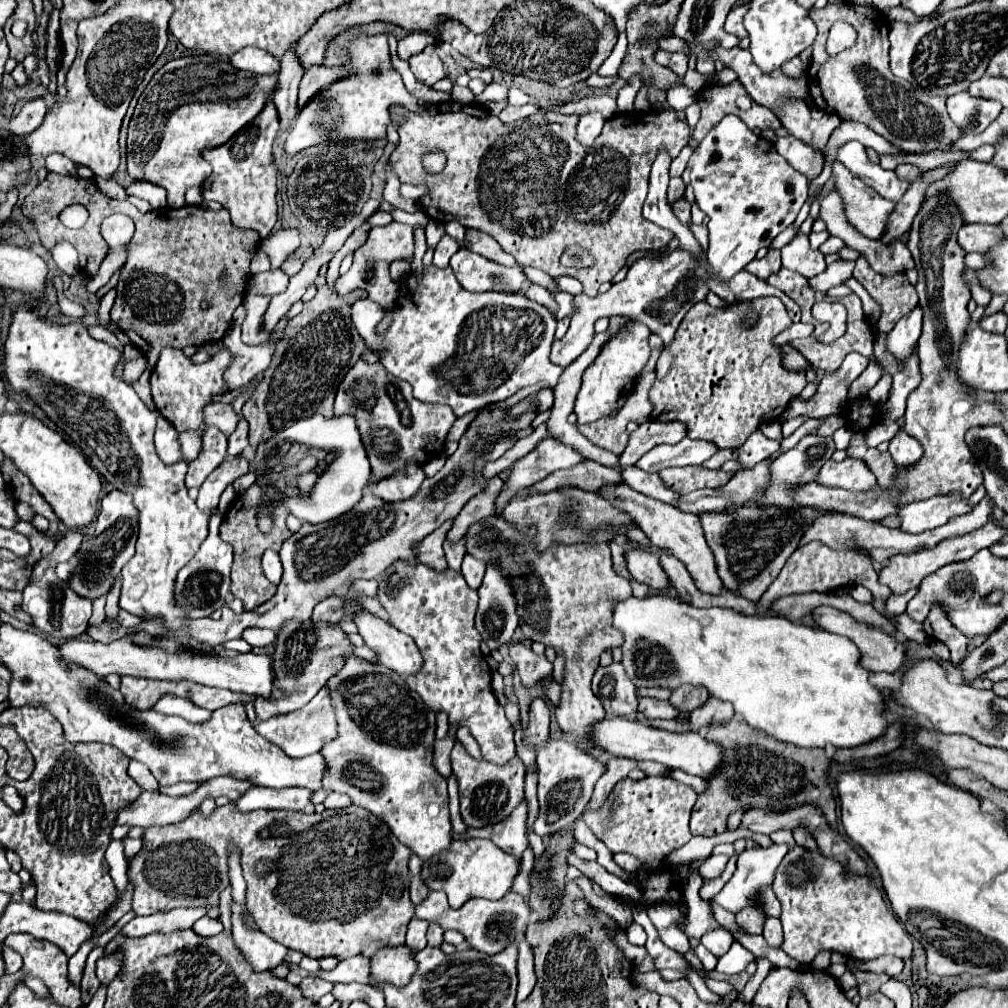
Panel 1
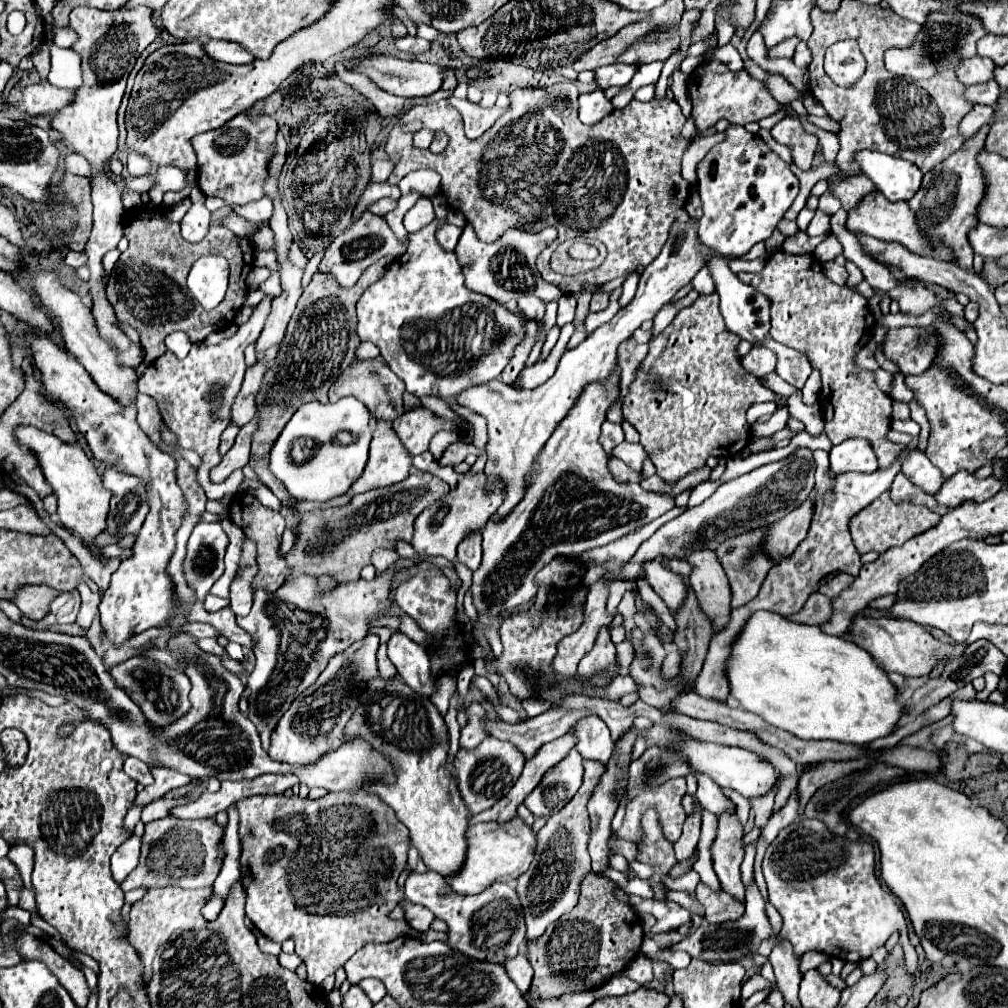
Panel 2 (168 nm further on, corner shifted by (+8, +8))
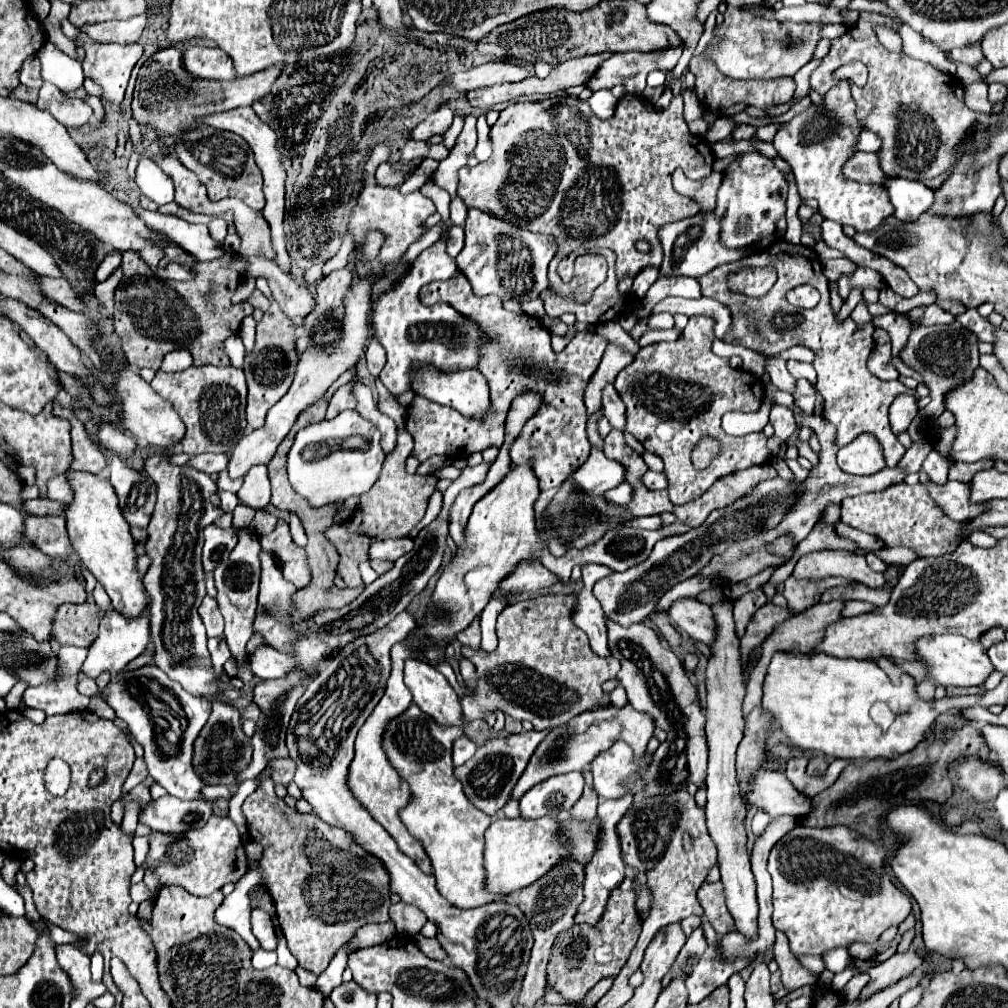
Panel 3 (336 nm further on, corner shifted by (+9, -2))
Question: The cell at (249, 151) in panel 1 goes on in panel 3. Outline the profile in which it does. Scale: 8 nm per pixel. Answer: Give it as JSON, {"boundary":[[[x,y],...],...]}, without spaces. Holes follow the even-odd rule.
{"boundary":[[[213,127],[189,129],[177,139],[175,153],[177,153],[177,159],[189,171],[193,171],[199,177],[199,181],[207,187],[207,195],[211,201],[237,197],[253,209],[265,207],[265,197],[261,189],[263,177],[259,173],[259,167],[255,165],[251,147],[247,145],[247,141],[243,141],[243,137],[229,131],[217,131]]]}

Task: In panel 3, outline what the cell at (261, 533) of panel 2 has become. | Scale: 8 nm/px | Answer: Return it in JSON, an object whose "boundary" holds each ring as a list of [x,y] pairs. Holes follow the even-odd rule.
{"boundary":[[[281,519],[277,529],[269,535],[261,535],[261,547],[265,551],[273,551],[281,561],[281,569],[287,581],[291,581],[297,589],[303,589],[311,583],[311,571],[307,565],[307,555],[301,547],[297,547],[291,539],[289,525]]]}

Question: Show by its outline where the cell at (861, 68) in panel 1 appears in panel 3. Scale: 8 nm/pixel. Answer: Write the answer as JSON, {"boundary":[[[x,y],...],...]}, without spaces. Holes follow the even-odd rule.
{"boundary":[[[863,11],[855,27],[851,27],[843,37],[831,41],[829,55],[811,75],[811,87],[819,95],[825,95],[837,83],[835,71],[839,67],[851,61],[861,61],[867,65],[867,85],[863,89],[855,89],[857,119],[863,129],[871,129],[883,139],[883,147],[877,153],[881,159],[881,169],[887,175],[917,181],[937,177],[939,173],[949,171],[955,165],[955,159],[965,153],[965,145],[971,139],[975,125],[989,125],[993,117],[991,113],[971,111],[965,105],[965,87],[957,77],[945,75],[933,65],[909,55],[887,51],[879,43],[873,31],[873,23],[887,23],[891,29],[897,29],[901,25],[901,21],[895,21],[891,17]]]}

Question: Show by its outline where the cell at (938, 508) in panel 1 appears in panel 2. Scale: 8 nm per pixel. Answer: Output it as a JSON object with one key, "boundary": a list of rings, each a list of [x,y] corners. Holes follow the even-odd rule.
{"boundary":[[[958,471],[956,475],[948,477],[944,481],[944,485],[940,487],[940,491],[934,495],[938,505],[946,505],[948,509],[954,509],[958,505],[962,505],[964,501],[986,501],[990,497],[994,497],[1000,491],[1000,481],[994,477],[986,477],[986,479],[976,479],[974,475],[966,473],[966,471]]]}

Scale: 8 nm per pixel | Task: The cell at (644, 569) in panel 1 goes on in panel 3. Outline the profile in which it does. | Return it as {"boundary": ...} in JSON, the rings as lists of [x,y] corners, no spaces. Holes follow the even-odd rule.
{"boundary":[[[679,599],[671,605],[669,617],[677,625],[677,629],[687,633],[691,639],[713,645],[715,619],[709,605],[699,603],[697,599]]]}

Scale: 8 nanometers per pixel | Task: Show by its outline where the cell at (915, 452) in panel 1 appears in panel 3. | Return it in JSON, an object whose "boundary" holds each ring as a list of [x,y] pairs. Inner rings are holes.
{"boundary":[[[947,481],[945,485],[929,483],[927,489],[929,489],[931,497],[941,505],[941,509],[953,521],[967,521],[967,519],[975,517],[975,513],[979,513],[979,509],[983,509],[983,503],[971,505],[971,501],[967,501],[967,497],[969,497],[967,483],[961,483],[961,481]]]}

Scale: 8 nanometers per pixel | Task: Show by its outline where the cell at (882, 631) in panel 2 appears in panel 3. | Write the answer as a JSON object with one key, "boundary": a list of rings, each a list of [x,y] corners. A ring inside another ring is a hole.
{"boundary":[[[959,635],[923,637],[917,641],[917,651],[925,659],[929,679],[935,681],[937,685],[943,685],[943,687],[949,687],[949,685],[957,685],[957,687],[983,685],[987,681],[987,677],[995,671],[995,667],[991,665],[991,659],[987,657],[985,647],[979,641],[971,641],[971,639],[965,639]]]}

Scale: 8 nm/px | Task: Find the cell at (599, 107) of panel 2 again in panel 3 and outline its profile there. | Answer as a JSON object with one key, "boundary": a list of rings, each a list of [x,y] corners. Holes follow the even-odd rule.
{"boundary":[[[599,89],[595,91],[591,97],[589,97],[589,105],[593,109],[593,113],[599,117],[599,119],[607,119],[615,113],[615,107],[617,107],[617,99],[611,95],[609,89]]]}

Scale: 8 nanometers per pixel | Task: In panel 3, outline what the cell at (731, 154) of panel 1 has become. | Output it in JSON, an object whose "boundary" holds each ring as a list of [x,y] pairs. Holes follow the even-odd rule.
{"boundary":[[[745,153],[735,159],[723,173],[723,181],[717,193],[715,217],[721,221],[721,241],[731,247],[749,247],[757,239],[775,233],[775,221],[785,215],[787,181],[771,159],[759,153]]]}

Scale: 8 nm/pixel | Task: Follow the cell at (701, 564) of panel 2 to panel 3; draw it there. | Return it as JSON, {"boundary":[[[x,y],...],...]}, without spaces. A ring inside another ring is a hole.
{"boundary":[[[721,601],[711,607],[717,621],[717,639],[711,645],[711,659],[707,665],[705,681],[707,681],[707,743],[709,743],[709,769],[707,769],[707,827],[717,843],[719,865],[721,865],[721,881],[727,895],[727,907],[731,917],[735,919],[735,929],[745,937],[755,937],[757,933],[757,897],[755,897],[755,879],[749,865],[749,855],[745,851],[745,807],[739,799],[739,783],[735,779],[735,751],[739,741],[743,739],[743,715],[741,703],[745,697],[743,685],[743,663],[739,661],[739,639],[735,635],[733,625],[733,605],[729,601]]]}

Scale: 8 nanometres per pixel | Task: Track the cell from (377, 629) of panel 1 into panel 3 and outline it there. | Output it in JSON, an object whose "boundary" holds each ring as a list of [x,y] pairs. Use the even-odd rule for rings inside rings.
{"boundary":[[[407,659],[405,663],[405,685],[413,693],[413,701],[419,705],[423,713],[435,719],[441,727],[465,727],[463,709],[459,703],[459,695],[449,685],[445,675],[441,675],[435,667],[425,661]]]}

